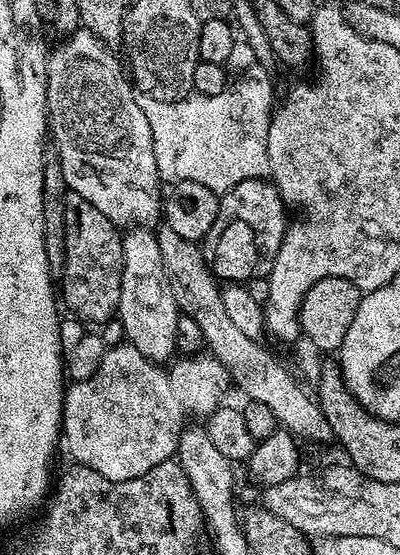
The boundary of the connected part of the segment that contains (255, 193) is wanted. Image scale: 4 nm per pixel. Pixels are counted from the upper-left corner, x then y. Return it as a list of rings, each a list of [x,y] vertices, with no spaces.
[[[268,179],[239,182],[220,197],[221,209],[215,226],[205,235],[203,251],[214,277],[225,282],[246,282],[253,277],[268,277],[285,236],[287,205]]]

